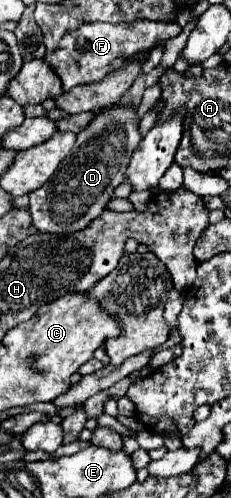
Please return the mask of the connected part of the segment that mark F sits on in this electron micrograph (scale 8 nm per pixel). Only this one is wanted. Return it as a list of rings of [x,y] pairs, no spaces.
[[[135,20],[131,24],[83,24],[77,30],[67,32],[55,52],[47,52],[43,60],[55,70],[59,76],[63,90],[71,90],[79,84],[99,82],[103,76],[107,76],[111,70],[119,68],[125,58],[129,58],[135,52],[155,48],[157,44],[177,36],[181,32],[177,22],[153,22],[153,20]]]

